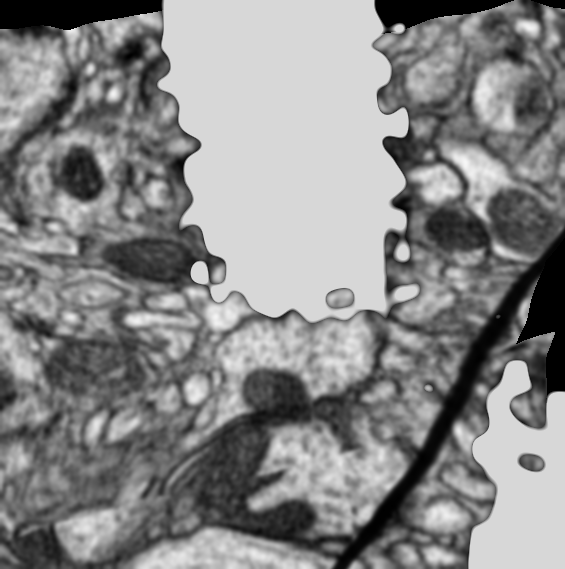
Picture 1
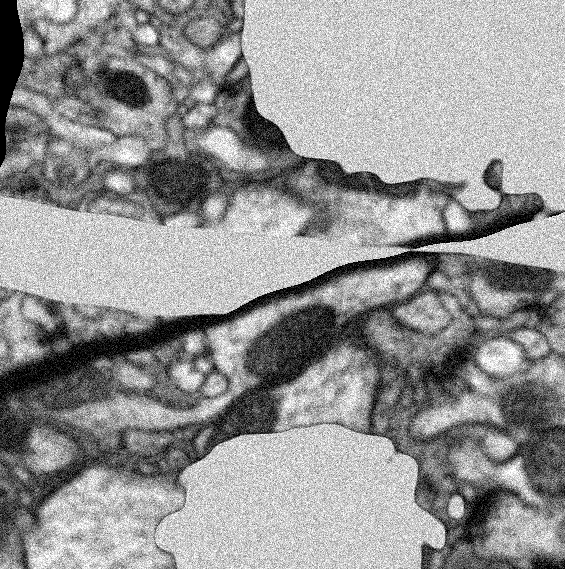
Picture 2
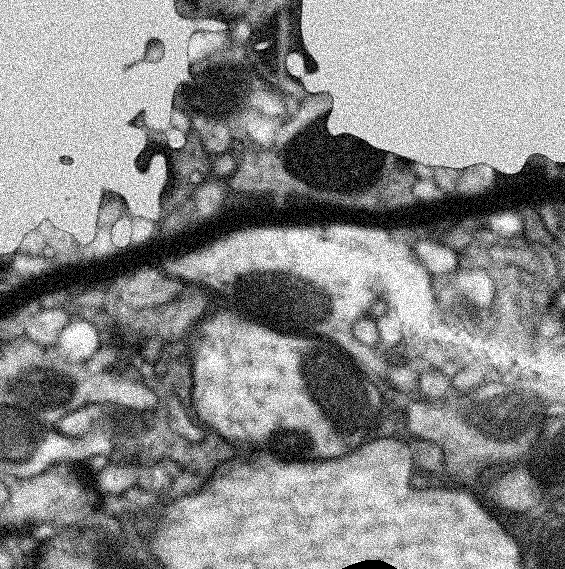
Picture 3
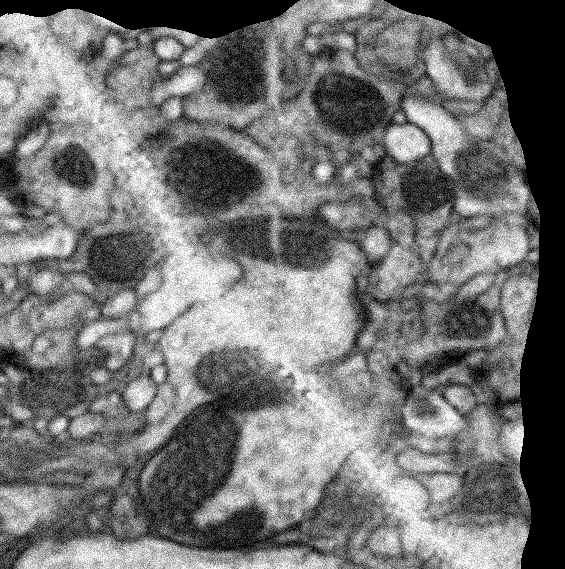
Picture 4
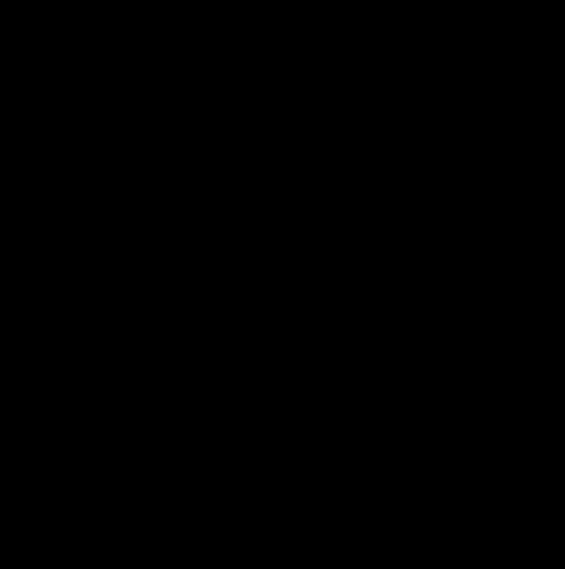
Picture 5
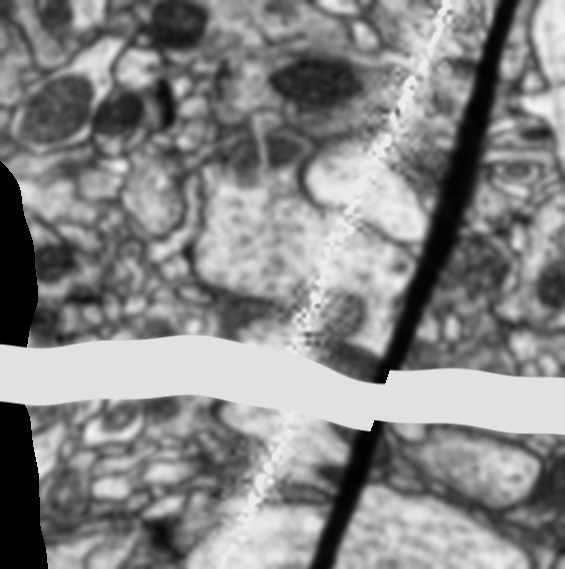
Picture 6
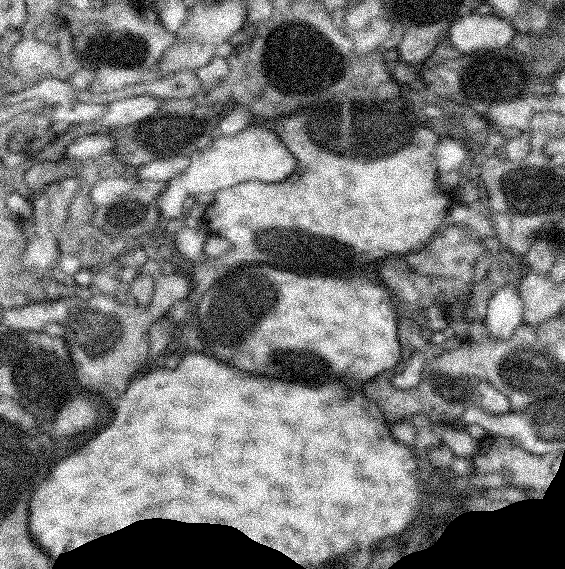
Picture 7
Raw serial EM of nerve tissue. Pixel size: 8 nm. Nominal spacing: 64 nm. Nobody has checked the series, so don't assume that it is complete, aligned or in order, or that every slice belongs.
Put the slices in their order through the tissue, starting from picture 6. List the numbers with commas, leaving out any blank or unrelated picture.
6, 1, 4, 2, 3, 7

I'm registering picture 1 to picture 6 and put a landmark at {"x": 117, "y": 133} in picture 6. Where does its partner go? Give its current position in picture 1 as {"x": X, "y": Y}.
{"x": 458, "y": 246}

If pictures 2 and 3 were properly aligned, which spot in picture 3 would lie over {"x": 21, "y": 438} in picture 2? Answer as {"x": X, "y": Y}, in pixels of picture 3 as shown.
{"x": 533, "y": 476}

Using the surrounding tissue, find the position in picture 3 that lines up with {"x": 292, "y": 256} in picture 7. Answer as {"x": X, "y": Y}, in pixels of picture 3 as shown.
{"x": 290, "y": 312}

